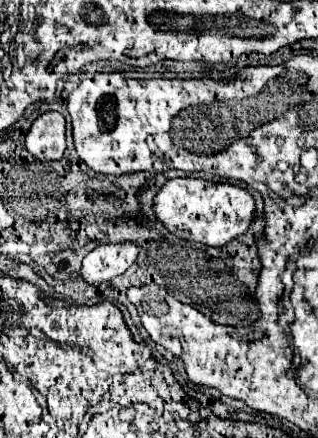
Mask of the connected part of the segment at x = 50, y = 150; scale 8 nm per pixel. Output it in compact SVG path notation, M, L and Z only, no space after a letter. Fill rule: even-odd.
M46 111L36 117L26 133L26 149L40 161L60 159L66 151L66 121L58 111Z

